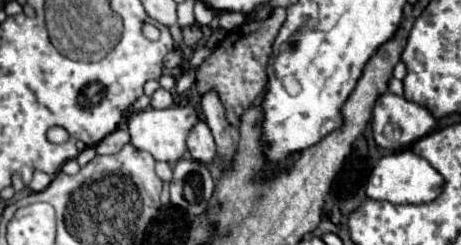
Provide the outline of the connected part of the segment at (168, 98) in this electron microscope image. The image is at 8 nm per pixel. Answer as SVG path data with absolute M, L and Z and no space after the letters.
M163 88L155 90L155 94L151 96L151 106L153 108L169 108L171 104L173 104L173 96L171 96L171 92L167 92Z

